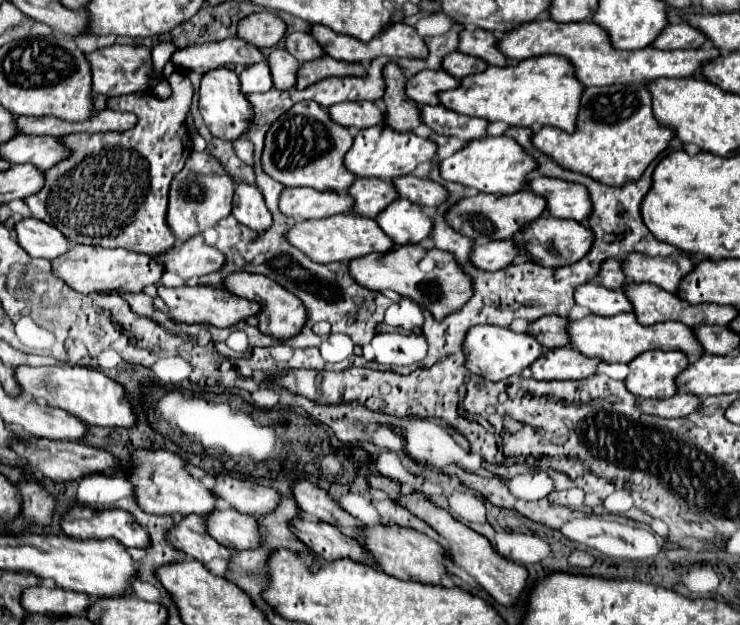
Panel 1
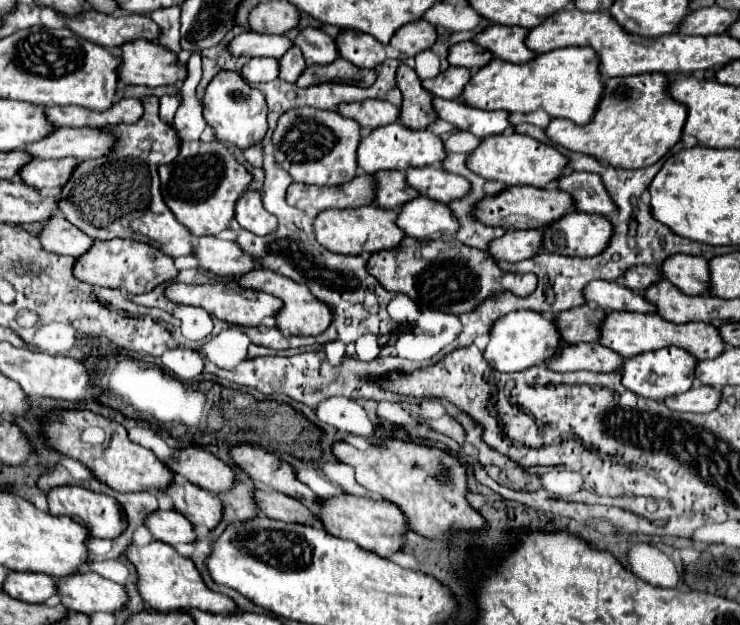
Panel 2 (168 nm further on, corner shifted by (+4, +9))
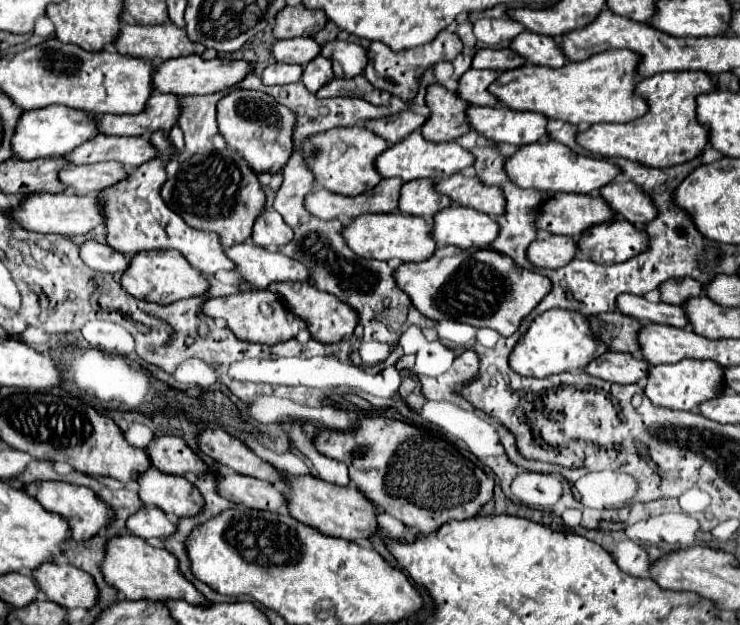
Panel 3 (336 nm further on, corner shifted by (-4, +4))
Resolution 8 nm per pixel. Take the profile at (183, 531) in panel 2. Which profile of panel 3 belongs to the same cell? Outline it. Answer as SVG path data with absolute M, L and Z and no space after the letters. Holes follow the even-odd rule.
M144 506L134 516L130 516L130 522L126 522L126 528L130 534L152 540L152 538L168 538L176 532L176 522L166 516L166 512L158 508Z

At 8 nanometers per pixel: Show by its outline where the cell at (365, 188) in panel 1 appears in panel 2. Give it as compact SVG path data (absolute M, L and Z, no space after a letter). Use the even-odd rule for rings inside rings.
M378 171L376 175L376 205L384 209L398 209L402 203L408 203L412 197L416 199L420 193L406 183L402 171Z

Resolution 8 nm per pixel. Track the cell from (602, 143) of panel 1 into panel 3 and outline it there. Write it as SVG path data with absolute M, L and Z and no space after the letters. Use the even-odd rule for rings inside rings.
M660 72L636 84L636 94L646 100L648 112L628 124L594 124L576 134L578 146L604 158L626 158L650 168L668 168L692 160L708 146L708 130L696 120L696 96L714 90L704 72Z

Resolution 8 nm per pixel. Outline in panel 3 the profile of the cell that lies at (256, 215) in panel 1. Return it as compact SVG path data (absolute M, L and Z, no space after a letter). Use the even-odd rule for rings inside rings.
M262 210L254 222L252 240L262 248L276 248L292 240L292 228L276 210Z

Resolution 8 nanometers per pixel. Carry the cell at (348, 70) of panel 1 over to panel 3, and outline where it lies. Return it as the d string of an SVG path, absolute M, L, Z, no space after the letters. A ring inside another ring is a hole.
M362 74L354 76L354 78L332 78L328 84L324 84L316 96L318 98L330 98L330 96L354 96L354 98L362 98L368 100L372 104L382 104L380 98L380 90L374 88Z

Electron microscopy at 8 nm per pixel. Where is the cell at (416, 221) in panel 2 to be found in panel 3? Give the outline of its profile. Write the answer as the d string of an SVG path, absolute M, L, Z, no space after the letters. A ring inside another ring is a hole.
M450 204L434 216L430 234L438 246L454 244L458 248L486 248L496 238L498 224L492 216Z

